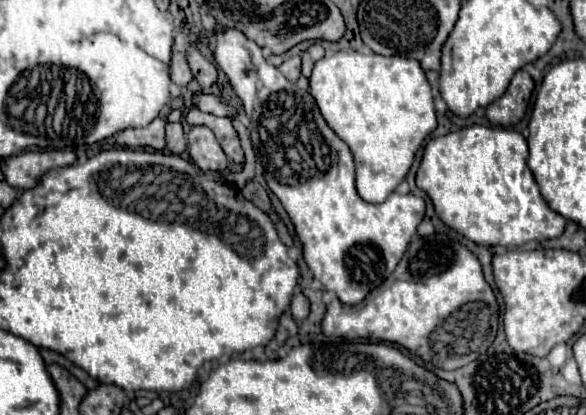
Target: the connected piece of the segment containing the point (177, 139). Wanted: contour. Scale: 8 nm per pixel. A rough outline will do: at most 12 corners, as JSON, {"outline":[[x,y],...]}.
{"outline":[[167,123],[167,149],[181,155],[187,147],[181,123]]}

